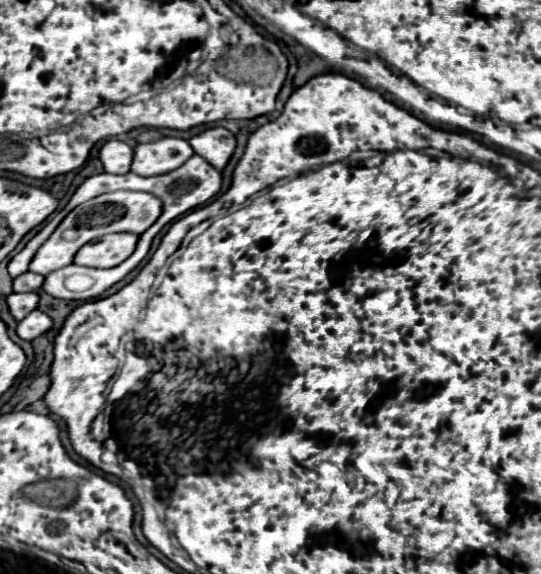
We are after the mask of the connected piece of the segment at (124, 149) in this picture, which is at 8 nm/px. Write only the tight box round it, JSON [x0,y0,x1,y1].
[99,139,133,173]

